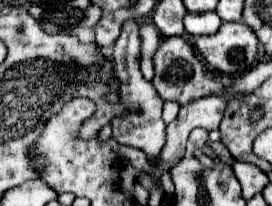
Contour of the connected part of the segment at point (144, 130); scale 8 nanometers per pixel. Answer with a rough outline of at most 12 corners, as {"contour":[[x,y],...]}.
{"contour":[[138,23],[114,45],[128,113],[112,121],[118,143],[156,157],[166,143],[162,99],[140,73]]}

